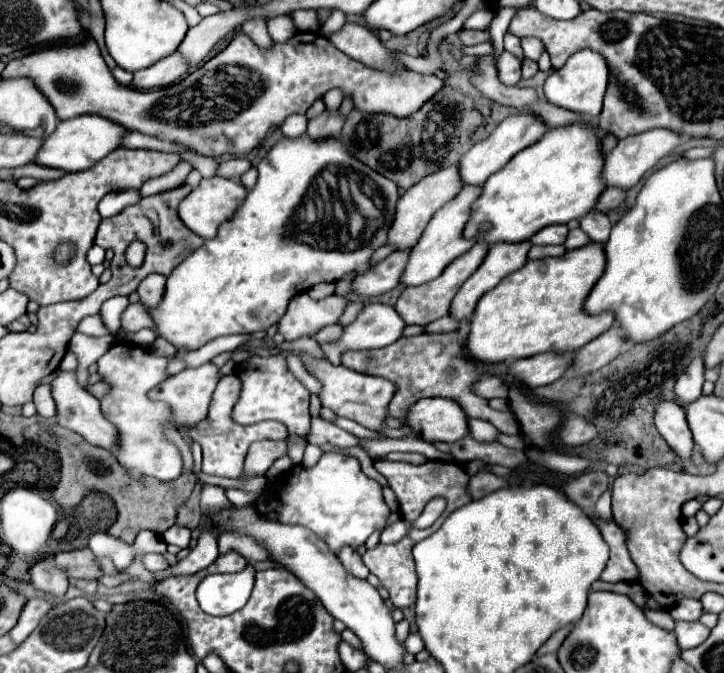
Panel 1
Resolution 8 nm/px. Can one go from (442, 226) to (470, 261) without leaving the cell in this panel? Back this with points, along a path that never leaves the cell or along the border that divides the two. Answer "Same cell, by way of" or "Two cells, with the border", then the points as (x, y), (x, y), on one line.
Two cells, with the border (405, 287), (417, 287), (418, 285), (424, 285), (424, 283), (433, 281), (443, 273), (443, 270), (456, 257), (466, 253), (477, 242)

